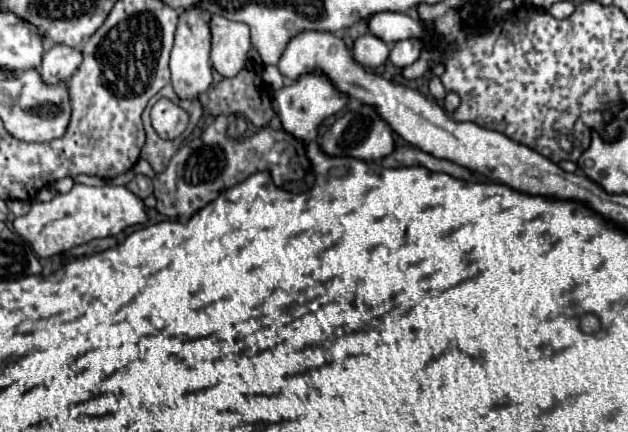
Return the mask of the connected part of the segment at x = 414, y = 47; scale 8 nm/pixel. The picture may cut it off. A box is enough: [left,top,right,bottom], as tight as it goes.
[390,40,422,68]

